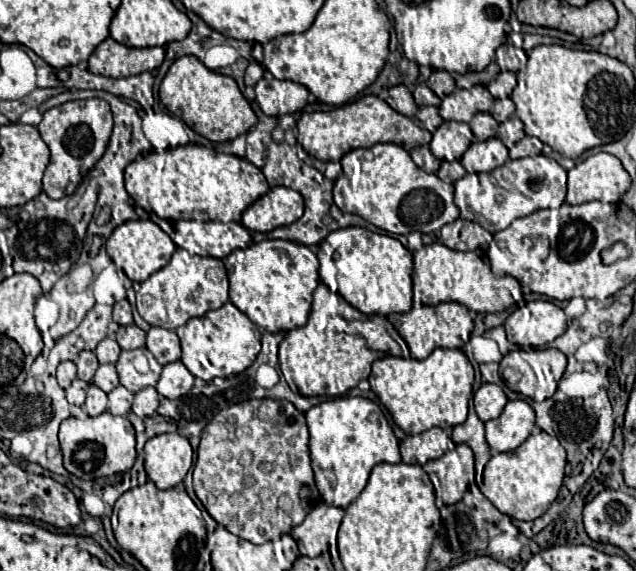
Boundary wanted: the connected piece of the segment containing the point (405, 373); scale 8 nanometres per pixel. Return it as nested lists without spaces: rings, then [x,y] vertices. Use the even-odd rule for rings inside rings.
[[[435,349],[427,359],[383,357],[373,363],[369,384],[393,421],[409,435],[431,427],[455,427],[467,419],[467,403],[473,395],[473,365],[461,349]]]

